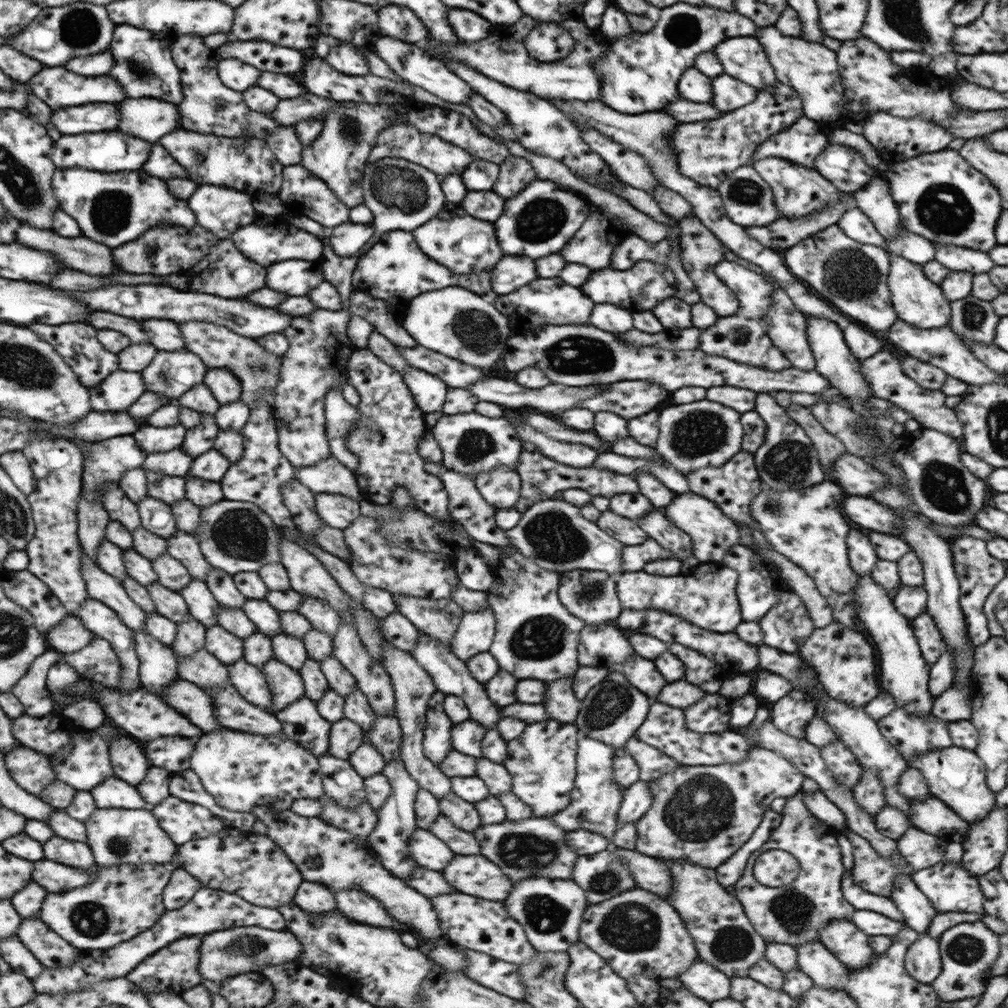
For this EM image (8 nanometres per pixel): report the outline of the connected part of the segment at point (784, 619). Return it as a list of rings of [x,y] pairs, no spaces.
[[[786,588],[779,593],[780,600],[759,621],[763,644],[774,649],[779,649],[788,654],[798,654],[802,644],[815,629],[805,604],[802,599],[794,594],[791,589]]]

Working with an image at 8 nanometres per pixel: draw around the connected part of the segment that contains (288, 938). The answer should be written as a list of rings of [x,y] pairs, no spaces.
[[[230,928],[206,934],[200,945],[200,962],[198,972],[202,978],[212,982],[222,982],[231,976],[241,975],[250,971],[256,972],[266,966],[274,966],[283,962],[298,961],[301,957],[302,944],[298,937],[290,932],[274,932],[266,928]]]

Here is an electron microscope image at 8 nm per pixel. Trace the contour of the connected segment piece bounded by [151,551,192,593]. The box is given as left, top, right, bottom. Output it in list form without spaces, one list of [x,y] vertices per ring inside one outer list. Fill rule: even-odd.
[[[166,551],[151,560],[151,563],[159,583],[174,592],[178,593],[192,580],[188,569]]]

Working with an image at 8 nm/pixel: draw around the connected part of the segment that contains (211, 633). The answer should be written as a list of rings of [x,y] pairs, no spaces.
[[[220,625],[205,629],[204,649],[225,665],[236,663],[245,655],[244,641]]]

